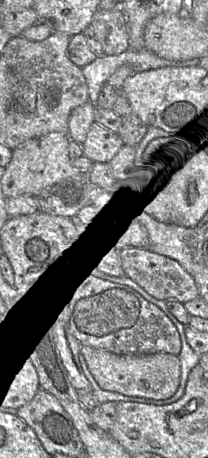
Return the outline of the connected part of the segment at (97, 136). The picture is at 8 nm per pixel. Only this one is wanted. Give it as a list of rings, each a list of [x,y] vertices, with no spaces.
[[[94,122],[82,144],[83,155],[93,163],[109,163],[123,145],[117,133]]]

